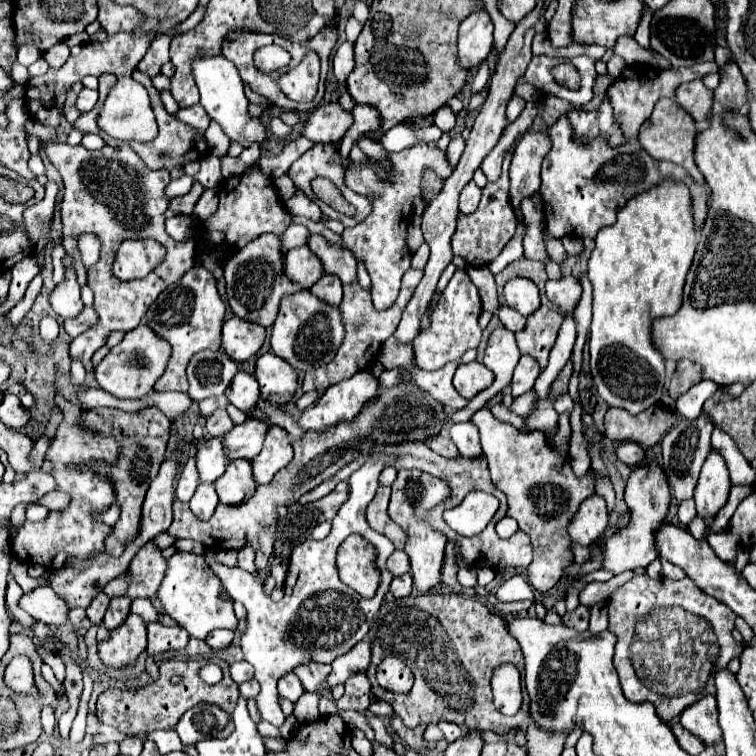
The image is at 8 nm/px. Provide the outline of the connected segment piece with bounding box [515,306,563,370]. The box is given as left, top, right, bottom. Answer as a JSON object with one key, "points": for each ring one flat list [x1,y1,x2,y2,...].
{"points":[[541,306,539,310,535,310,527,318,525,330,515,334,521,354,533,356,541,370,547,364,549,350,555,344,555,338,557,338,561,322,563,322,563,316,559,312,551,310,549,306]]}

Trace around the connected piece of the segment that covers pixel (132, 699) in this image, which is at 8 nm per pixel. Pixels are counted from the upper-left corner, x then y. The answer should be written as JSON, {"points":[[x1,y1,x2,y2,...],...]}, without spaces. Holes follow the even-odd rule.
{"points":[[213,658,213,664,217,664,223,670,223,680,219,684,205,684,199,678,199,668,203,664,207,664,207,660,189,660,189,662,181,662,181,660,167,660,161,662,161,676,157,682,135,690,135,692,121,692,121,690,107,690,102,693,96,703,96,715,98,719,107,725,115,727,119,732,123,732,125,736,145,736,153,730,171,730,177,720,193,706,197,704,217,704,219,708,225,708,225,712,233,712,237,698,239,698,239,690,237,684,231,680,229,676,229,664,221,658],[173,674,183,676,183,682,173,686,169,682,169,678],[189,686,189,688,187,688]]}

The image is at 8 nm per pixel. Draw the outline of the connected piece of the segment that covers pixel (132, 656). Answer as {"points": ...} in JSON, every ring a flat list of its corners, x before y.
{"points":[[131,614,119,628,111,630,109,640,97,646,97,654,107,668,117,670,133,666,145,648,147,648,145,622,137,614]]}

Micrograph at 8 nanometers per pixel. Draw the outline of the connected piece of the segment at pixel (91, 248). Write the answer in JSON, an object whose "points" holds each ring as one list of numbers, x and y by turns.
{"points":[[81,236,79,250,81,250,81,256,83,256,83,264,85,266,95,264,97,258,99,258,99,240,93,238,93,236]]}

